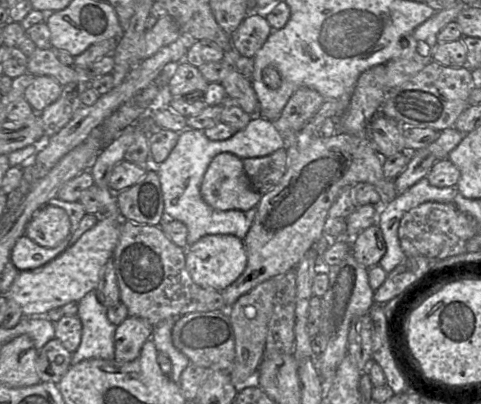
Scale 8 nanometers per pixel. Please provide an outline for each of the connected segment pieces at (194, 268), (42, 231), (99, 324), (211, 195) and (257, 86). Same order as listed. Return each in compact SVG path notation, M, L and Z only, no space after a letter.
M230 234L201 237L185 249L185 258L186 268L194 283L217 291L221 291L232 284L242 274L247 264L243 240Z
M46 204L28 222L25 235L42 247L57 247L71 235L69 216L64 209Z
M95 291L88 292L78 302L76 314L82 323L82 338L78 349L72 354L71 366L88 359L113 360L115 353L115 331L117 326L112 324L107 317L107 308L102 305Z
M225 152L215 156L203 177L200 193L203 200L216 210L247 211L257 207L262 194L251 184L243 161Z
M253 68L251 81L259 101L260 110L258 116L275 122L280 118L289 98L297 87L281 78L280 87L271 89L264 83L261 70L255 70L255 68Z

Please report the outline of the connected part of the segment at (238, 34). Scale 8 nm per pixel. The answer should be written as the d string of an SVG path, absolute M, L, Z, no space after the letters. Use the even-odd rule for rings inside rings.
M250 12L232 33L231 38L242 56L254 59L255 54L266 42L272 31L272 27L264 15Z

